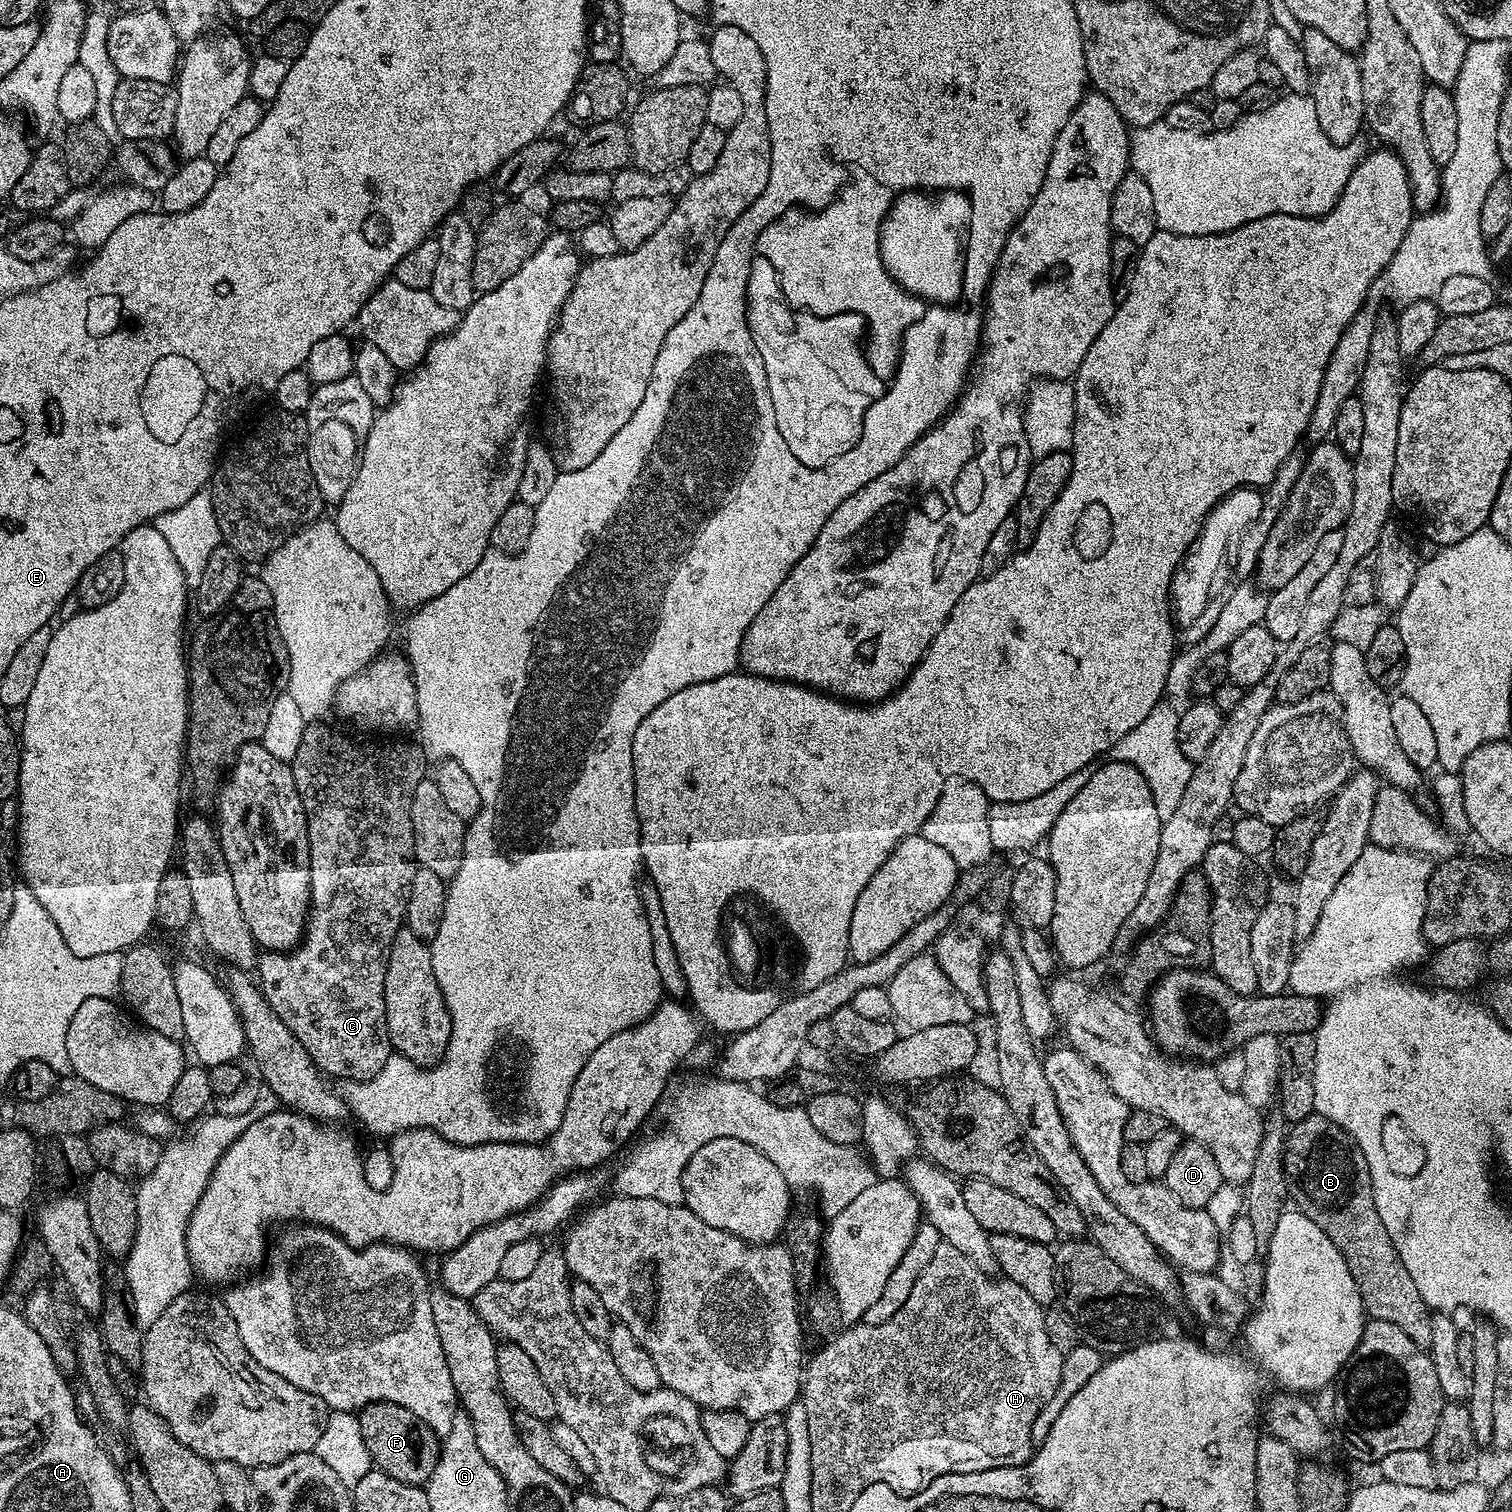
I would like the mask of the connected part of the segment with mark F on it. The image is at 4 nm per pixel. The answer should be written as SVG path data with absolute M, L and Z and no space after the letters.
M394 1402L368 1404L360 1409L358 1419L362 1442L366 1442L366 1450L379 1471L390 1474L390 1478L398 1478L398 1482L427 1485L434 1466L440 1461L442 1443L433 1428L406 1410L406 1406L398 1406Z

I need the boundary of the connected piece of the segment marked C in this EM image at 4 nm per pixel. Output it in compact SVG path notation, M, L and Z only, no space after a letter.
M308 722L304 725L302 742L298 746L298 754L290 762L294 782L298 786L298 794L302 798L304 813L308 815L308 841L310 842L310 894L312 906L308 909L308 922L304 925L304 939L289 952L259 953L254 969L258 983L266 1002L270 1002L270 1010L282 1018L282 1022L302 1042L306 1054L315 1062L325 1077L343 1082L346 1080L369 1080L386 1066L386 1058L394 1055L394 1049L386 1030L386 998L384 997L384 975L388 969L388 945L402 930L404 915L410 898L410 882L416 869L416 851L414 850L414 826L412 825L412 799L414 790L425 779L429 757L419 743L407 744L404 738L376 738L380 740L355 740L344 732L324 724L328 722Z

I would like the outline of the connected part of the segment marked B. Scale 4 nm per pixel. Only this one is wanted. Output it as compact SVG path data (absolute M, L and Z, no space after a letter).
M1319 1114L1295 1121L1286 1137L1284 1170L1291 1203L1338 1246L1358 1286L1365 1313L1373 1320L1394 1322L1402 1334L1428 1350L1434 1337L1434 1312L1422 1302L1414 1278L1402 1266L1402 1258L1398 1258L1382 1218L1378 1218L1370 1170L1362 1150L1342 1126Z

